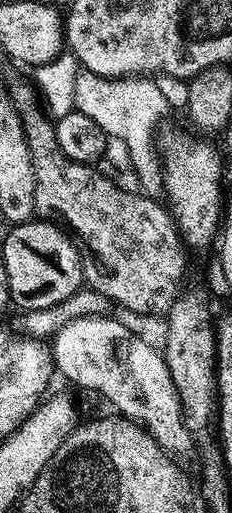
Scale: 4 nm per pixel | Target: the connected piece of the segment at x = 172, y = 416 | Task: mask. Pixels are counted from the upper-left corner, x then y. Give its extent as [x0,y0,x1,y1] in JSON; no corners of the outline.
[50,316,196,456]

